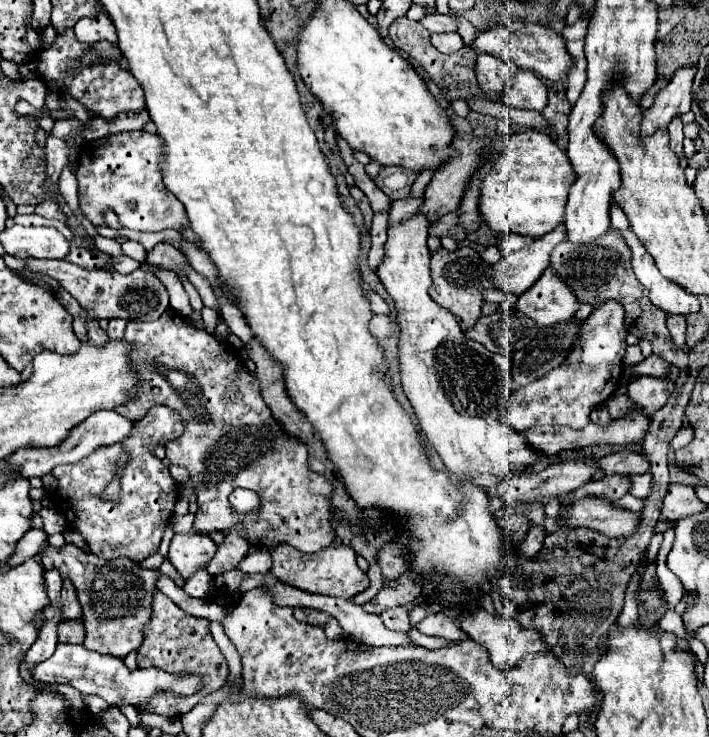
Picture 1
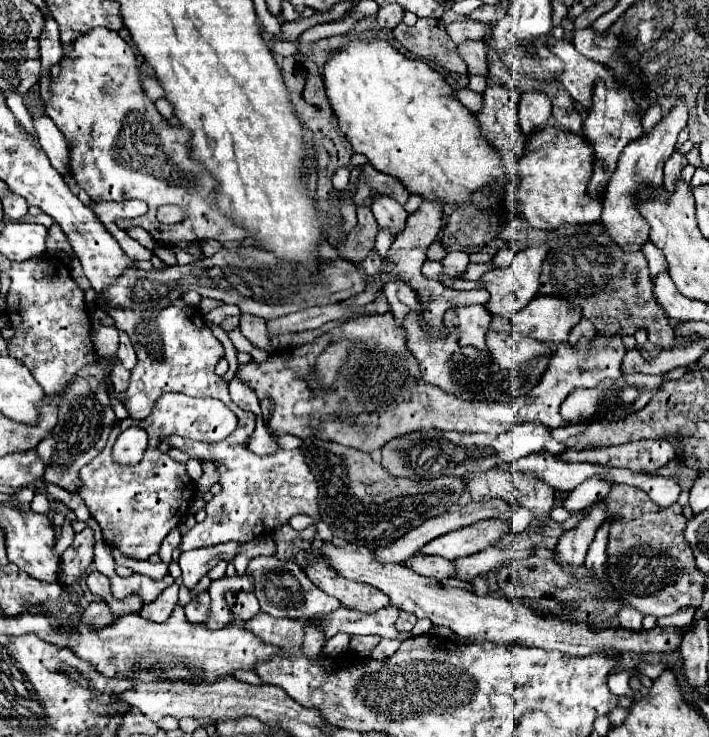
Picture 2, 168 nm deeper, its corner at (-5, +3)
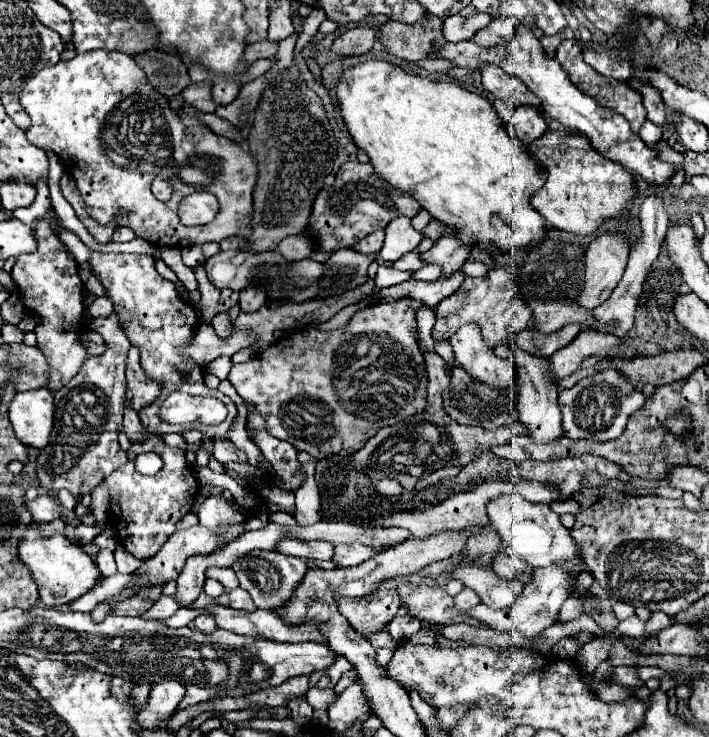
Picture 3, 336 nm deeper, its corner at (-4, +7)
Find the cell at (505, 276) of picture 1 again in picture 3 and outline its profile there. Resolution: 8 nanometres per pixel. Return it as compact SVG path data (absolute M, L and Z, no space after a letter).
M497 267L483 277L465 277L461 287L435 307L435 315L437 323L433 327L433 339L449 339L461 325L475 321L481 327L487 345L497 347L501 341L513 343L513 337L531 323L533 311L523 301L519 273L515 273L511 267Z

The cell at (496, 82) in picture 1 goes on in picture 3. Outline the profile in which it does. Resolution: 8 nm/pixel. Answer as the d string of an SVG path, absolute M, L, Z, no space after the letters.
M451 231L447 235L443 235L441 239L437 239L435 245L427 253L421 253L421 259L427 263L443 265L443 273L451 275L463 267L469 253L471 253L471 245L463 243L457 237L457 233Z

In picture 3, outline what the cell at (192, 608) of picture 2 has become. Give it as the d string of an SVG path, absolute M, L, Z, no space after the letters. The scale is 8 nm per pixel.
M205 611L205 613L197 615L197 617L191 621L191 625L193 625L197 631L205 631L205 633L209 633L209 629L215 629L215 615Z

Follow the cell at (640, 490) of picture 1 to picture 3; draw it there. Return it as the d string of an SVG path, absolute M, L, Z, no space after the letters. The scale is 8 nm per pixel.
M569 499L569 501L557 501L557 503L551 503L551 509L557 513L557 515L563 515L563 513L575 513L579 509L579 503L575 499Z

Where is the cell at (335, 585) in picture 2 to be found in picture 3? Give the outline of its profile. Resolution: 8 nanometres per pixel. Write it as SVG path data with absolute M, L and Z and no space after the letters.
M383 589L361 599L341 597L339 611L349 619L355 631L369 635L381 631L395 617L397 609L401 607L399 603L401 601L393 589Z

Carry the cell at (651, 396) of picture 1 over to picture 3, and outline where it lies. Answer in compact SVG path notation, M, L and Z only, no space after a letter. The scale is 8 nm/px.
M603 371L591 379L579 381L571 389L559 391L559 407L563 433L571 439L595 439L609 441L623 433L627 419L645 403L643 391L639 391L621 371Z

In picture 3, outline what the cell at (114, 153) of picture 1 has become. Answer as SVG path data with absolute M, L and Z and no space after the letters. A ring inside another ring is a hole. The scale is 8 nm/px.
M93 49L93 51L87 51L87 53L77 53L73 59L69 61L59 61L57 65L53 67L45 67L41 69L33 79L29 79L21 91L21 107L25 109L25 113L31 117L31 127L27 129L27 137L29 141L33 141L33 145L41 147L41 149L51 149L57 153L57 157L61 159L65 171L77 181L77 189L81 189L81 195L85 197L85 205L87 205L87 211L93 215L93 219L97 219L99 223L109 223L111 217L115 215L117 209L123 209L125 215L121 217L119 225L125 225L129 229L135 231L137 237L157 245L157 247L189 247L189 245L201 245L201 243L207 243L207 241L215 241L215 243L221 243L223 239L229 239L229 237L243 237L247 239L251 235L251 215L253 215L253 187L255 187L255 173L257 173L257 163L255 159L251 157L251 153L239 145L239 143L233 143L231 139L223 137L223 135L215 135L213 131L209 133L209 127L205 123L201 123L199 119L195 117L189 117L189 115L181 115L181 113L173 113L171 107L169 107L169 99L163 97L161 93L157 93L151 83L147 81L145 73L141 71L141 67L135 63L135 59L127 53L121 53L121 51L107 51L107 49ZM155 177L161 177L165 181L171 183L173 187L173 195L169 201L159 201L155 199L155 195L151 193L151 183ZM195 191L209 191L217 197L219 201L219 213L217 217L207 223L207 225L199 225L199 227L185 227L179 223L177 219L177 205L179 201L189 195L189 193L195 193Z

